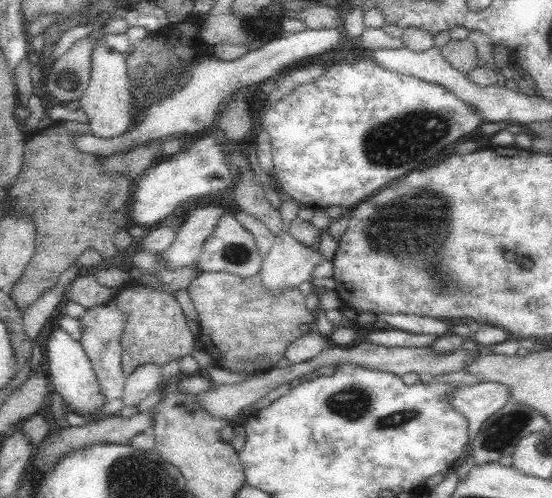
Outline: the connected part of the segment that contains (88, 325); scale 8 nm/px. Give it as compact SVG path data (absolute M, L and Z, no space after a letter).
M111 299L105 303L88 308L88 313L79 319L82 326L82 338L80 343L85 349L86 355L92 362L94 374L98 378L100 390L104 392L106 400L121 398L125 387L125 373L121 366L120 335L125 324L123 313L113 305Z

